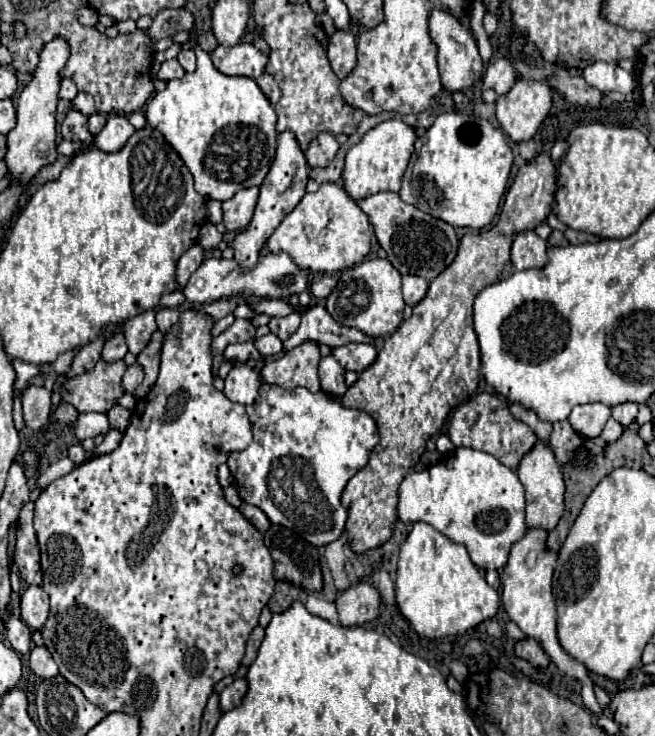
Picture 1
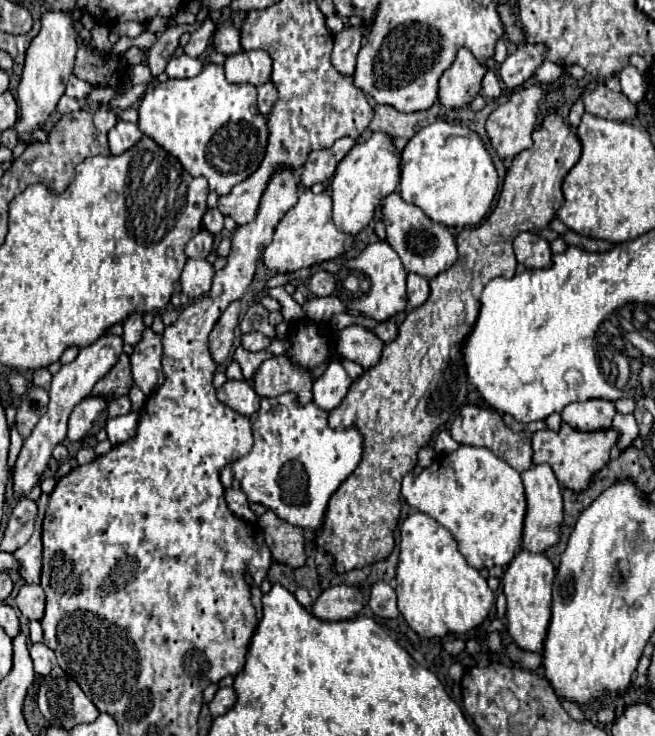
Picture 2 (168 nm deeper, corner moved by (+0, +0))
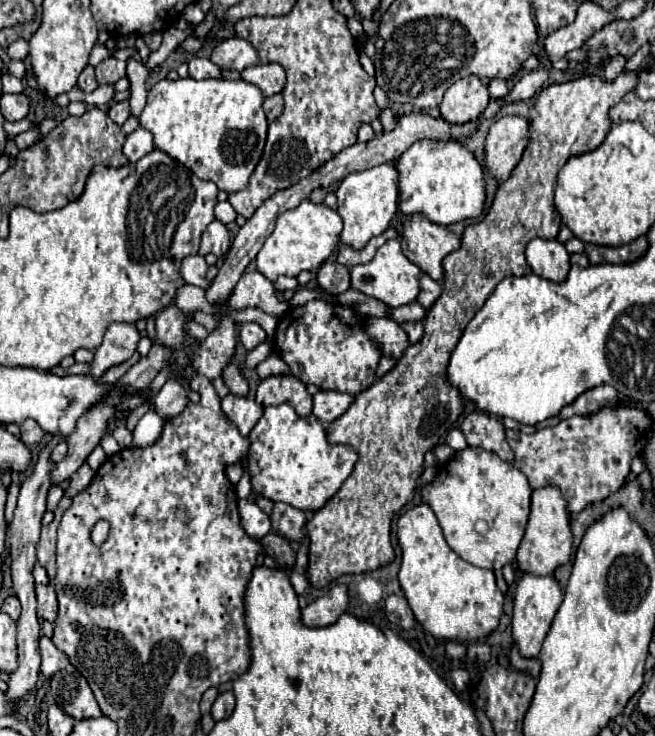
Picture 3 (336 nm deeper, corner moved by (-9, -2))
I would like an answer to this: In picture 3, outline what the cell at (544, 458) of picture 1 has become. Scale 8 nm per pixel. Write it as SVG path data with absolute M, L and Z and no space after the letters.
M553 484L533 490L529 524L527 524L525 536L523 536L519 552L517 552L517 566L523 572L531 572L537 576L549 576L549 574L553 574L553 570L557 566L569 562L571 546L573 546L573 536L571 536L571 528L569 528L569 512L567 512L567 502L565 502L561 490Z

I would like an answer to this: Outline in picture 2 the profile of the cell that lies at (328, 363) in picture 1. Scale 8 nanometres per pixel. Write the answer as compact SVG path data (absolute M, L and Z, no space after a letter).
M334 360L334 362L328 364L326 372L314 382L312 402L318 408L330 412L330 410L334 410L336 406L342 404L342 400L344 400L346 392L350 390L350 386L352 386L352 378L346 374L342 364L338 360Z

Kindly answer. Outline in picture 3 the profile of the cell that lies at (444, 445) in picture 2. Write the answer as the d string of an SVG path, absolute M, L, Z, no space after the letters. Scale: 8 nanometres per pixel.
M451 430L449 436L447 436L447 444L449 444L455 452L467 448L467 442L465 442L465 436L461 434L461 430Z

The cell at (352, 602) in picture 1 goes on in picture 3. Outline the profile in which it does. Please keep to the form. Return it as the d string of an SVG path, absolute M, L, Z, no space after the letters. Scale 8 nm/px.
M337 584L323 598L317 598L307 608L303 608L301 618L303 618L303 624L311 628L331 626L339 620L339 616L347 610L347 606L349 606L347 586Z

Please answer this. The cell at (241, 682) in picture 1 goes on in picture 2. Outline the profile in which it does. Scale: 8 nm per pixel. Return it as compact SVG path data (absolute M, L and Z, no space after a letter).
M220 688L214 696L214 700L208 704L212 718L226 714L234 706L234 700L236 700L236 694L232 688Z

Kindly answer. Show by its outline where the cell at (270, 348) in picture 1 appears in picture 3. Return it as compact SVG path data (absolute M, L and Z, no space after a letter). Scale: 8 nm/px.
M247 322L247 324L241 324L241 328L239 328L239 340L247 350L257 348L261 342L265 342L265 338L267 338L267 334L259 324Z

